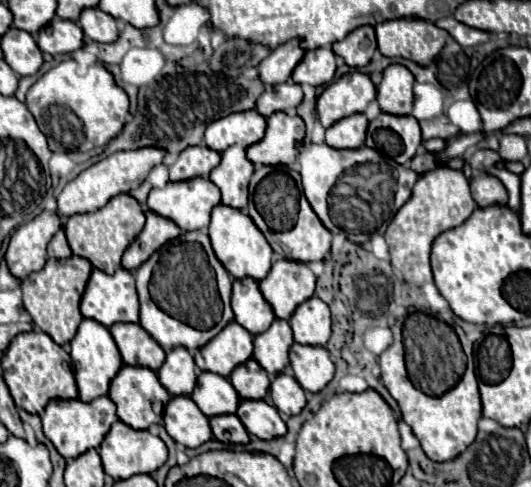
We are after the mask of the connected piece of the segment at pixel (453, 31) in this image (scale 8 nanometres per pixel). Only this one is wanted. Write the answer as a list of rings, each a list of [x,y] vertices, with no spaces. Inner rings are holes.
[[[444,17],[440,21],[436,21],[438,27],[446,29],[462,47],[474,47],[480,43],[486,43],[490,39],[490,33],[484,33],[482,29],[472,29],[460,21],[456,21],[454,17]]]

